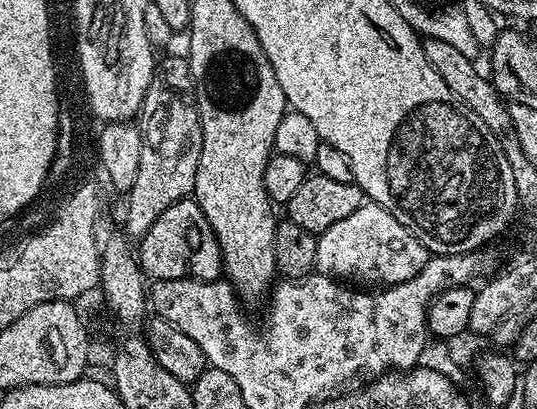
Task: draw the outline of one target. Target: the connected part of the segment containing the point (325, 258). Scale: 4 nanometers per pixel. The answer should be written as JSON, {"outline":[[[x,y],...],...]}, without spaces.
{"outline":[[[364,202],[360,210],[321,232],[314,267],[321,275],[339,282],[353,282],[358,286],[389,286],[408,282],[408,278],[420,274],[427,259],[426,247],[408,229],[400,226],[388,210],[379,204]]]}

